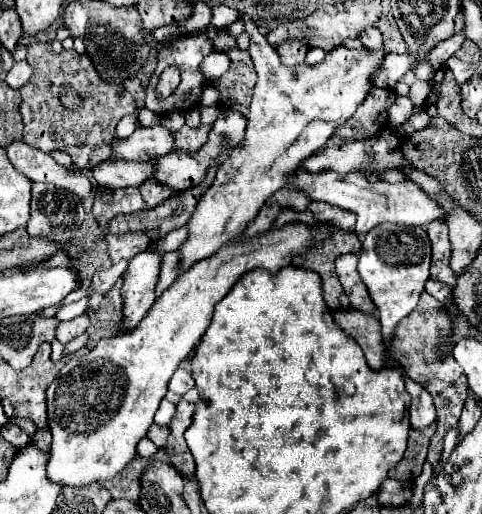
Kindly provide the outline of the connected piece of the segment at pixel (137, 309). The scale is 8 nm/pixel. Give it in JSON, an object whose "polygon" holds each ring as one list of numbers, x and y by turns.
{"polygon":[[139,253,131,259,123,275,123,327,135,329,139,321,147,315,155,303,155,283,159,277,161,255,157,253]]}

